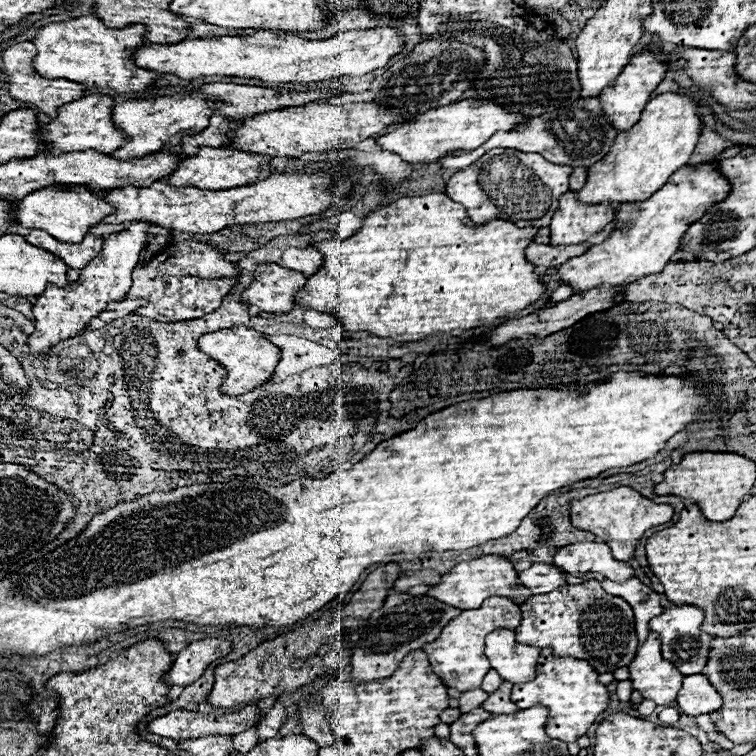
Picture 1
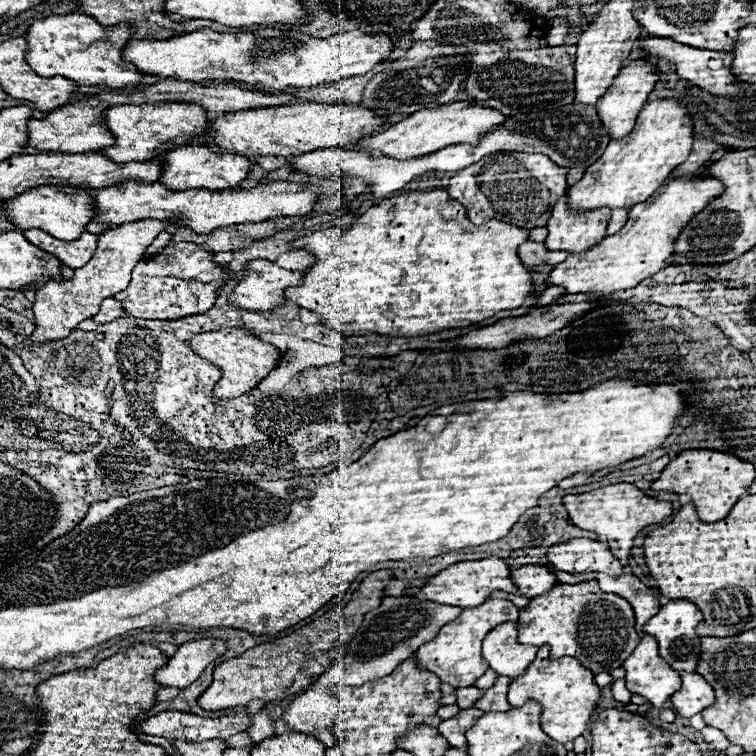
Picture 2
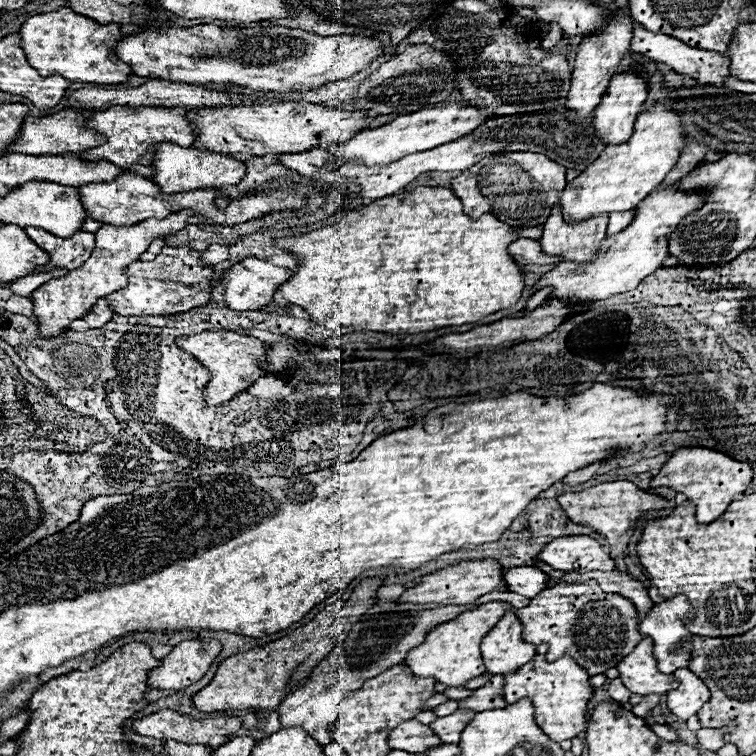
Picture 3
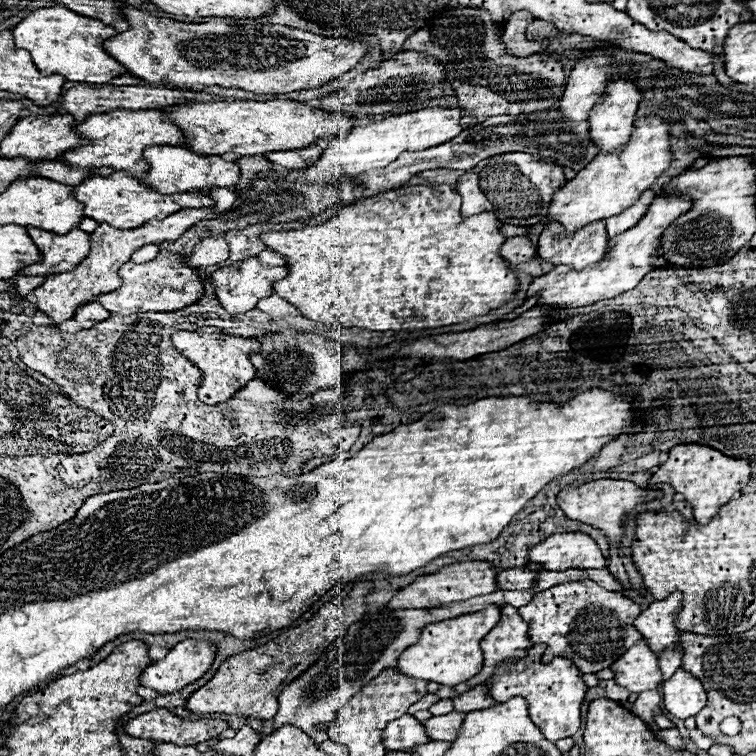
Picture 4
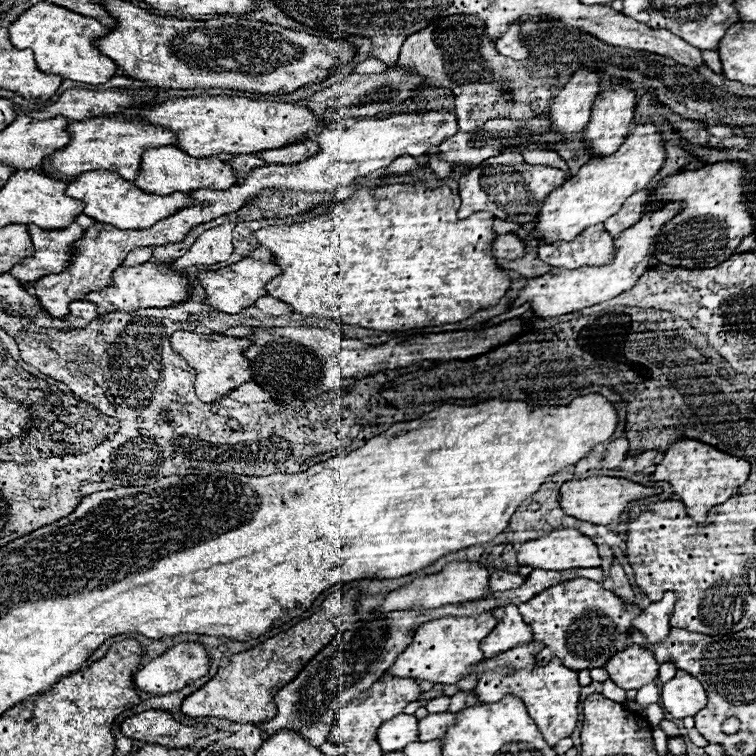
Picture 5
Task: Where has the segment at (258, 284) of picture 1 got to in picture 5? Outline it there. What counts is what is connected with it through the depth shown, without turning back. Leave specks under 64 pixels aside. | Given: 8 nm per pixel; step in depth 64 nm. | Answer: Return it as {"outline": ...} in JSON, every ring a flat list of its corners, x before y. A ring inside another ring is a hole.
{"outline":[[244,258,236,264,230,264,226,268,214,270,214,272,198,272,198,280,200,286,206,292,206,300,204,304,218,308,222,312,240,312,246,306,252,306,258,298,266,296,266,288,264,284,268,280,272,280,274,276,282,274,282,270,278,268,278,264,264,264,260,260,252,260,252,258]]}

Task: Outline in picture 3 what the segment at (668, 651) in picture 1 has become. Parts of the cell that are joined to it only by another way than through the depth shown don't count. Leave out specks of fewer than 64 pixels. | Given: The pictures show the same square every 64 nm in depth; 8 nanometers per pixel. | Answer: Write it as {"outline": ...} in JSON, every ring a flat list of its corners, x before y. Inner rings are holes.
{"outline":[[676,594,670,600,654,604,654,608,638,624,638,630,654,640,654,656,658,660,658,670,664,674,672,674,674,670,688,666,692,644,690,644,690,632,686,632,686,628,682,624,682,620,688,616,688,612,690,612,690,604,686,604,686,596]]}

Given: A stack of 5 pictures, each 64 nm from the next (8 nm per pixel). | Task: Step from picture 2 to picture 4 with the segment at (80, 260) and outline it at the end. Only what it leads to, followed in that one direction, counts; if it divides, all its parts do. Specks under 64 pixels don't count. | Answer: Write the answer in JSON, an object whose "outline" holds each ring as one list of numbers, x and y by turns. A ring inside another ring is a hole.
{"outline":[[28,226,26,230,40,250,42,260,20,268,20,276,48,276,50,272,66,272,74,268,74,264,78,264,78,260,82,260,88,252,90,234,80,228,72,228,68,234,54,234,34,226]]}

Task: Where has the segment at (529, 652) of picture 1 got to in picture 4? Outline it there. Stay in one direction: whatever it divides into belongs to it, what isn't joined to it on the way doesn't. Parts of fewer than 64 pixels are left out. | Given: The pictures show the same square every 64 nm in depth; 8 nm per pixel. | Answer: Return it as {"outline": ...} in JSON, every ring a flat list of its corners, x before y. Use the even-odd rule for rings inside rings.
{"outline":[[502,606,500,622,480,644,484,652,484,668,468,682,468,686,474,688,482,684,482,680,490,678,496,664,506,658,522,658,524,650,530,646,532,642,528,638,528,624,518,616,514,606]]}

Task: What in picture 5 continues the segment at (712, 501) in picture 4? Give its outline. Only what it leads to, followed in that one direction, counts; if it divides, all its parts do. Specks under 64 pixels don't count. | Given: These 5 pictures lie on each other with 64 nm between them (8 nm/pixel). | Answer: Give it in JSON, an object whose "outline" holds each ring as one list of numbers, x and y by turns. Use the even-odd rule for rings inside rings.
{"outline":[[678,438,676,442,668,446,664,460,656,464,656,472,650,476,650,480,670,482,674,488,674,494,678,494,680,500,684,502,688,516,694,522,704,522,710,508,726,502,734,494,734,490,746,482,748,474,750,474,750,464,746,460,726,454,722,450,716,450,710,444,704,444,698,440]]}

